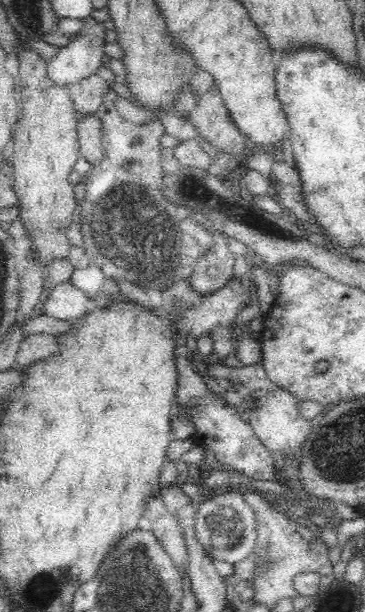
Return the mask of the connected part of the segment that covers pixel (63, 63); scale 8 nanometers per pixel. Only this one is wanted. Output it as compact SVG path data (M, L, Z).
M90 16L84 19L85 27L77 33L75 40L70 41L66 46L59 47L56 54L47 61L47 75L54 84L60 84L66 89L79 86L82 79L88 78L96 73L101 65L104 53L104 42L106 42L105 29Z

